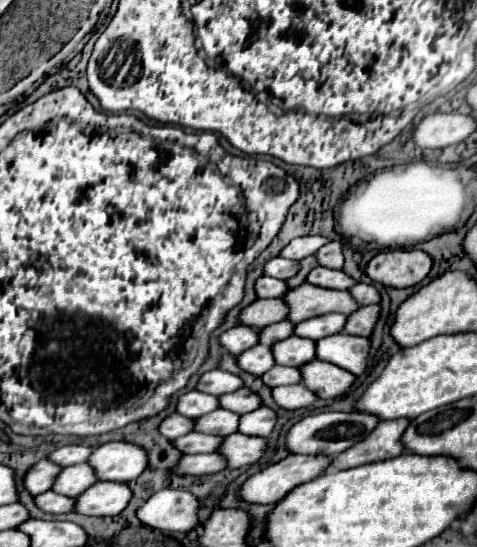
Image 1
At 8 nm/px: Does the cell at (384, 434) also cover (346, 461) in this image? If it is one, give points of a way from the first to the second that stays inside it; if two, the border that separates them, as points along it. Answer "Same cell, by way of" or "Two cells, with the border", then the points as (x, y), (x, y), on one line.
Same cell, by way of (365, 446)

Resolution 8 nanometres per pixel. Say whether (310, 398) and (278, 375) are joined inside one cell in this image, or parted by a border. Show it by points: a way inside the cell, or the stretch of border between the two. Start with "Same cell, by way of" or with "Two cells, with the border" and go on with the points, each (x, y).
Two cells, with the border (272, 388), (280, 386), (291, 386), (303, 382)

